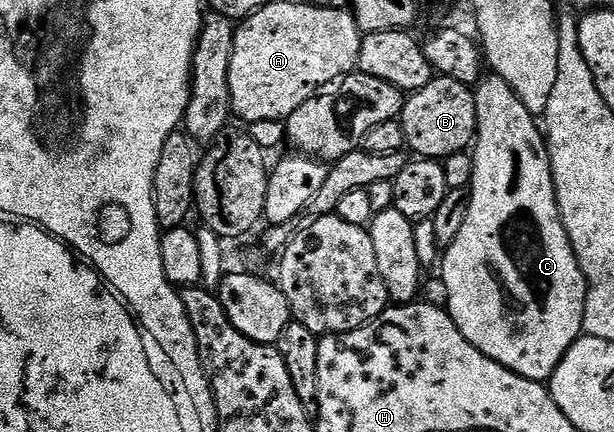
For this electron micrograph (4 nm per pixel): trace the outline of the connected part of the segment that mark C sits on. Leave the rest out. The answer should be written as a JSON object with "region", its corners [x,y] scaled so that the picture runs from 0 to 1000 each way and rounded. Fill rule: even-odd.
{"region":[[[801,167],[792,169],[779,188],[770,208],[770,229],[777,252],[777,317],[767,347],[770,417],[767,438],[762,442],[761,509],[754,509],[754,528],[748,528],[748,546],[741,546],[741,556],[731,569],[723,572],[721,595],[715,606],[718,653],[725,660],[725,690],[731,697],[728,715],[739,750],[748,759],[748,769],[775,810],[787,815],[813,845],[839,859],[847,875],[863,875],[868,884],[886,887],[901,873],[904,852],[914,840],[917,824],[936,799],[940,785],[948,780],[953,762],[953,697],[959,660],[953,646],[953,632],[946,625],[945,611],[940,609],[940,595],[930,574],[923,537],[917,528],[917,509],[910,500],[910,472],[897,398],[894,343],[876,275],[850,241],[845,222],[839,222],[839,213],[829,201],[826,185],[819,185],[811,171]]]}

